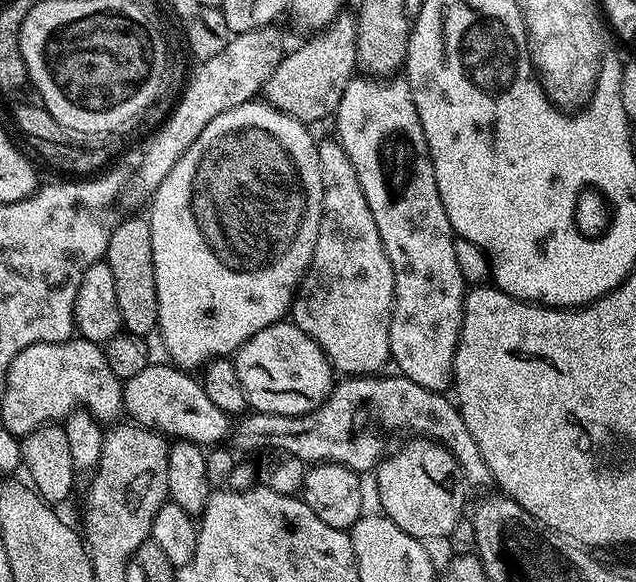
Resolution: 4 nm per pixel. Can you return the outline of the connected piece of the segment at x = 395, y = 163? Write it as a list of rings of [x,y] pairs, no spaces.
[[[401,75],[388,79],[354,76],[347,83],[347,91],[343,91],[343,99],[339,99],[336,121],[335,139],[343,151],[347,151],[347,159],[351,159],[355,175],[359,175],[359,187],[363,187],[371,215],[375,215],[375,227],[379,227],[379,239],[383,239],[383,247],[387,251],[387,259],[391,259],[395,275],[393,314],[389,328],[392,364],[397,364],[396,372],[411,379],[411,383],[419,383],[419,387],[427,387],[436,393],[445,393],[453,385],[453,364],[463,323],[467,284],[461,274],[461,265],[457,262],[458,242],[447,219],[447,211],[443,211],[443,199],[439,199],[435,167],[431,163],[423,123],[419,119],[409,82]]]

